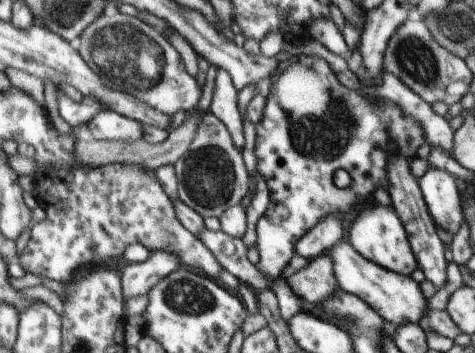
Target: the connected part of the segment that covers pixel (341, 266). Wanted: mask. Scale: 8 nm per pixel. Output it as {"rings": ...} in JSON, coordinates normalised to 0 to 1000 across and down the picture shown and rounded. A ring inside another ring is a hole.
{"rings":[[[722,680],[703,694],[691,720],[699,728],[701,768],[718,822],[747,833],[798,887],[811,912],[808,941],[825,952],[846,918],[886,918],[901,853],[884,819],[884,805],[865,782],[813,765],[771,737],[735,686]]]}

